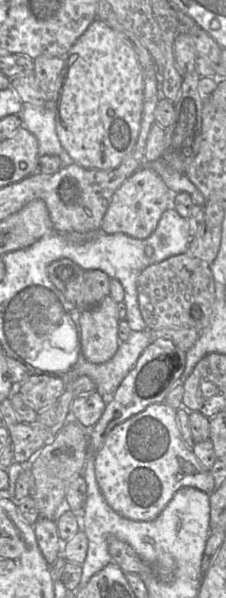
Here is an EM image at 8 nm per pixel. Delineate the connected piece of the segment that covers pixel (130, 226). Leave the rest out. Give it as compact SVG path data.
M140 167L112 195L100 230L106 234L122 233L136 239L146 239L156 229L162 213L169 207L173 208L173 196L174 193L154 170Z

